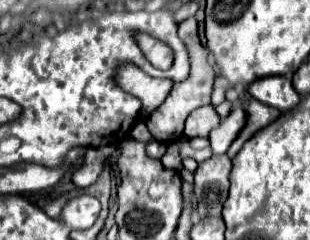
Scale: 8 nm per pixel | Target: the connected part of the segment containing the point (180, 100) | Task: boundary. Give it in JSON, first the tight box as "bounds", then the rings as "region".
{"bounds":[146,17,214,143],"region":[[[194,17],[182,21],[178,25],[178,37],[182,39],[182,43],[186,45],[188,49],[188,59],[190,59],[190,75],[186,81],[180,81],[180,83],[174,83],[172,85],[172,91],[168,93],[166,101],[148,115],[146,119],[146,125],[148,125],[148,131],[154,135],[156,141],[160,143],[172,143],[176,139],[182,137],[182,131],[184,131],[184,121],[186,117],[202,107],[202,105],[208,105],[210,103],[210,95],[212,95],[212,85],[214,85],[214,69],[212,65],[208,63],[208,51],[202,47],[200,39],[198,39],[198,23]]]}

